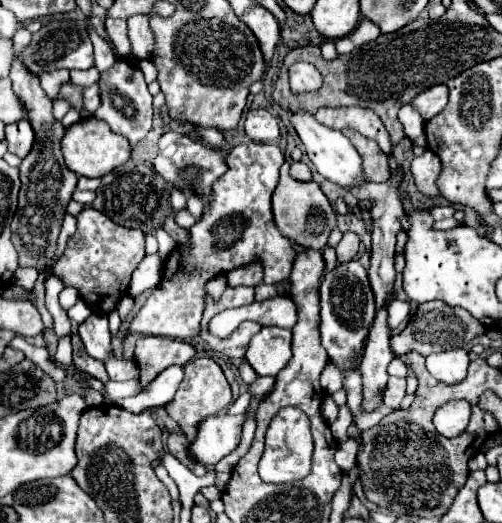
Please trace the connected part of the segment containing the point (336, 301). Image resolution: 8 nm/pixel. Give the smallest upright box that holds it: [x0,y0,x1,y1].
[320,260,390,430]

